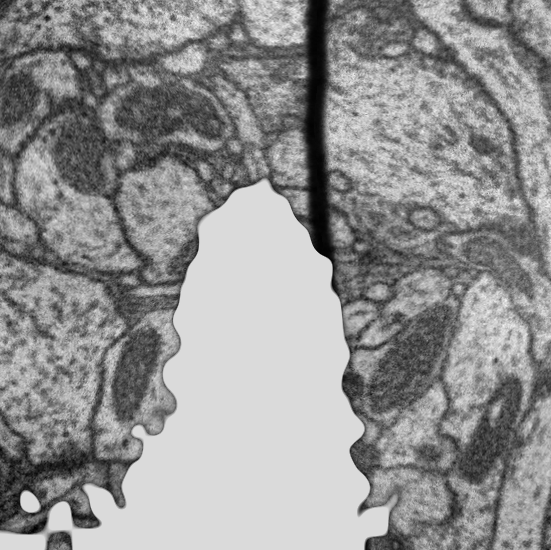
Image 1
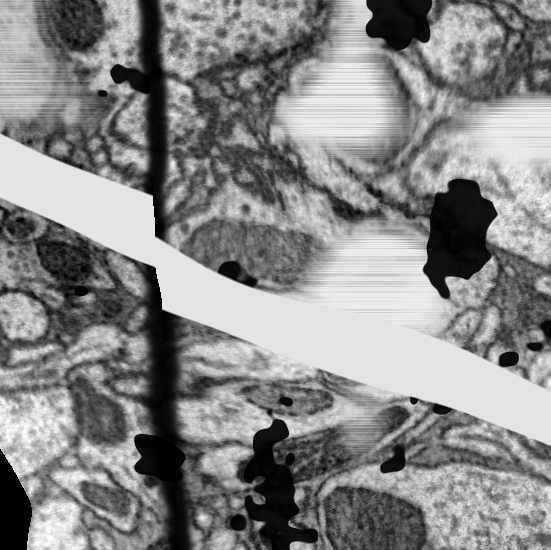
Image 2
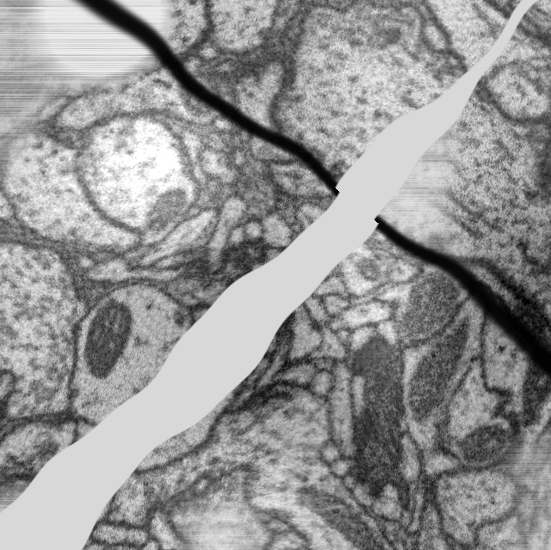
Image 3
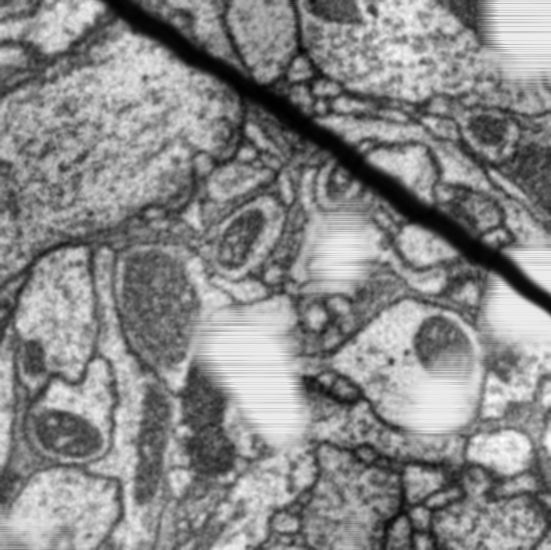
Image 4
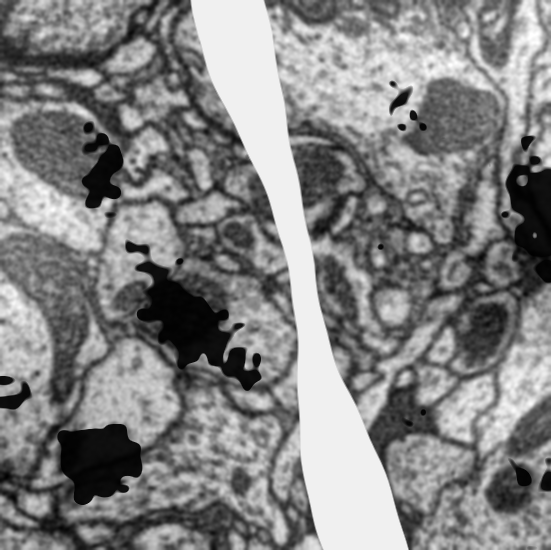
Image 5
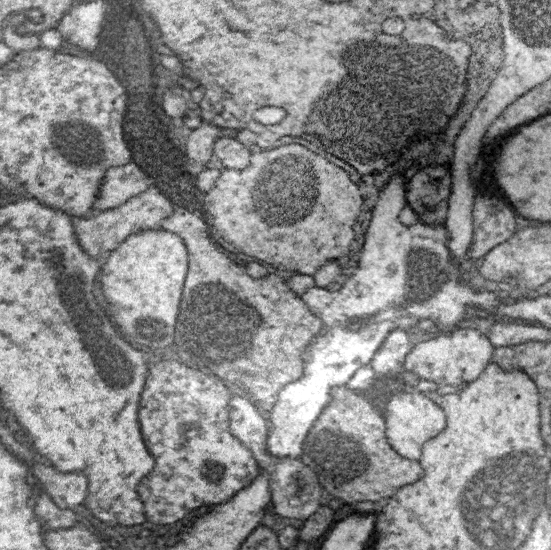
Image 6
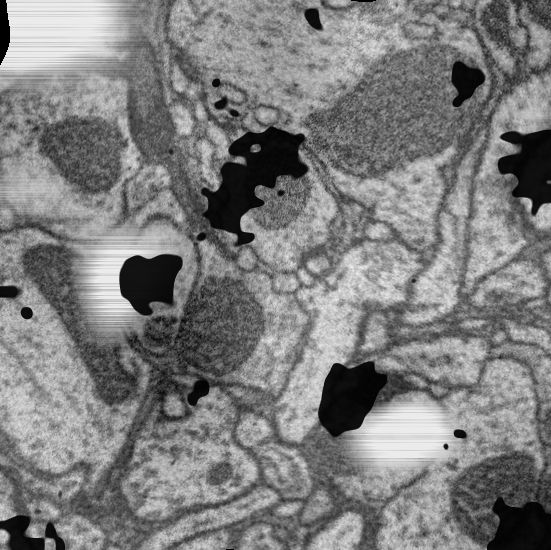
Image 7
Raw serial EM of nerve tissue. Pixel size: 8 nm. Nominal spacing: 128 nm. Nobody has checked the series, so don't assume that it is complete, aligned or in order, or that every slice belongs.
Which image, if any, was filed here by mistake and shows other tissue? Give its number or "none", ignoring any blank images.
2

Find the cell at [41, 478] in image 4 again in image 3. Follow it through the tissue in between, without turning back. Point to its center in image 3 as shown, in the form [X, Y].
[466, 501]

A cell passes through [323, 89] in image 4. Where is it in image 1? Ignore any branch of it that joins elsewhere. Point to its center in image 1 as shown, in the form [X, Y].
[190, 60]

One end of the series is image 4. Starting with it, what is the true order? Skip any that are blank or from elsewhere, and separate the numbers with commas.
4, 3, 1, 5, 7, 6

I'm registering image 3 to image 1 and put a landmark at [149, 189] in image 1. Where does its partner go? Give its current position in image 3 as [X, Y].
[120, 160]

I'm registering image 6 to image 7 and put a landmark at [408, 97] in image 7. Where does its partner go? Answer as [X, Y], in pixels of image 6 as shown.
[410, 93]

